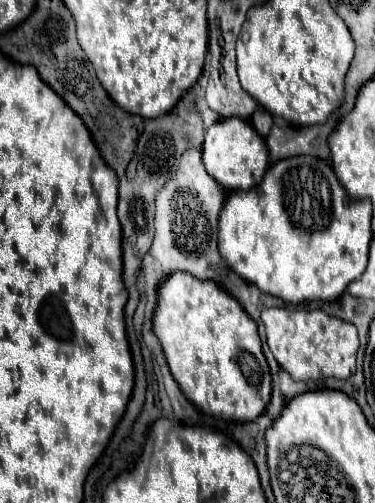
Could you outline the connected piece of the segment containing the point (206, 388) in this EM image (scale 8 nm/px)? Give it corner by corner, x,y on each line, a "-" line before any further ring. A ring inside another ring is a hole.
182,270
166,276
158,286
158,302
152,318
152,330
164,350
174,380
180,384
184,396
196,408
216,418
234,422
252,422
266,410
272,392
272,380
260,348
256,322
216,282
194,278
192,274
186,274

